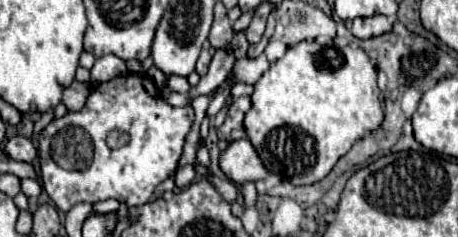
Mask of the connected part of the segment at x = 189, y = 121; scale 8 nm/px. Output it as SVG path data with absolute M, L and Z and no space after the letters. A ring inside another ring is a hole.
M126 74L114 78L112 82L104 82L96 86L80 112L70 112L60 120L52 120L40 134L40 172L44 190L56 208L68 212L74 204L80 202L100 202L108 198L116 198L124 204L142 206L152 196L154 188L172 176L178 168L186 136L194 124L194 108L170 106L162 100L158 88L148 76ZM110 128L130 128L130 146L110 150L106 144L106 134Z

